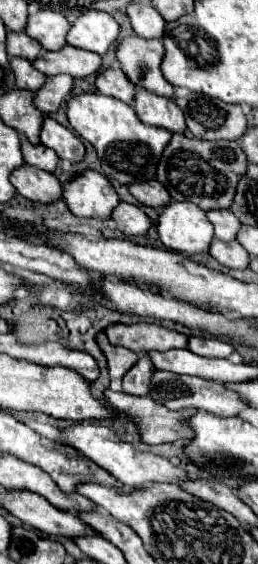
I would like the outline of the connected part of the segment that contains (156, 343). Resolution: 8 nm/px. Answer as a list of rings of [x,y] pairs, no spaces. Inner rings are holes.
[[[111,324],[107,330],[109,342],[113,346],[123,346],[129,348],[137,354],[147,354],[147,352],[167,352],[173,348],[187,348],[187,336],[179,334],[175,330],[157,326],[157,324]]]

